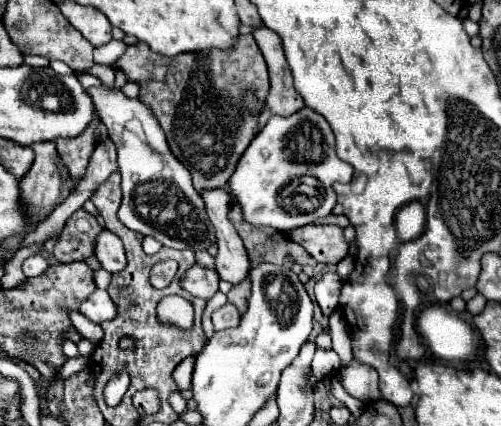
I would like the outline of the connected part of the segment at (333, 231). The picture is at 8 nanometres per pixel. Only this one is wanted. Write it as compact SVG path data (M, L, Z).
M305 225L287 235L293 243L305 247L317 263L337 265L349 251L349 245L343 239L343 229L337 225Z

